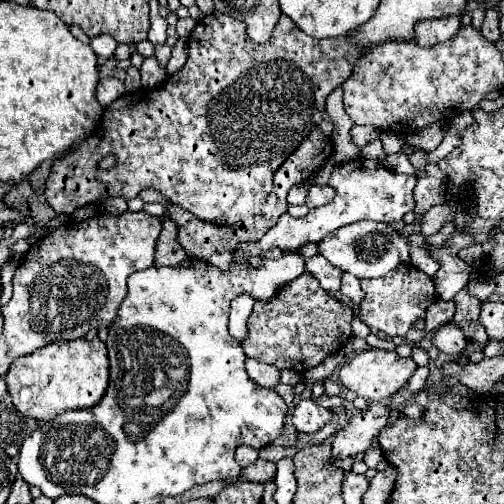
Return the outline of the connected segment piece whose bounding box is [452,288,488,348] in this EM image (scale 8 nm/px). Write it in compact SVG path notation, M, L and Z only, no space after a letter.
M464 288L456 298L456 314L454 314L454 324L464 332L466 340L472 344L478 344L480 348L486 346L488 334L484 326L480 324L480 300L470 296L468 290Z

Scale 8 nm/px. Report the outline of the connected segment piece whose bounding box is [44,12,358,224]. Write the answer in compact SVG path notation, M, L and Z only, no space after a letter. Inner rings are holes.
M214 12L210 16L204 16L202 20L196 22L192 34L190 34L190 40L188 40L188 60L186 64L188 66L182 66L174 76L170 76L160 88L156 90L136 90L136 92L130 92L130 94L124 94L122 98L114 100L102 114L102 120L100 120L100 126L98 130L72 154L68 154L66 158L62 160L56 160L52 170L50 170L50 176L46 180L46 190L44 190L44 196L46 200L50 202L50 206L60 214L72 214L76 208L82 208L86 204L92 204L92 202L102 202L106 198L126 198L126 200L132 200L136 198L144 188L156 188L162 196L166 196L172 204L188 210L190 214L194 214L196 218L200 220L206 220L206 222L216 222L216 224L234 224L236 220L240 218L246 218L246 216L252 216L260 206L262 202L266 200L266 196L270 194L272 190L272 176L274 172L280 168L280 164L300 146L300 142L320 124L322 120L322 114L324 114L324 108L326 108L326 98L328 94L338 88L344 80L348 80L350 76L350 70L352 66L358 62L358 56L356 56L356 50L354 48L348 48L348 38L346 36L340 36L336 40L316 40L312 36L304 36L304 32L300 32L290 20L288 16L280 16L276 28L274 28L274 34L268 42L264 44L256 44L248 38L246 34L246 26L244 22L228 16L228 14L222 14L222 12ZM106 156L114 156L116 158L116 166L108 168L108 170L98 170L96 164L106 158ZM94 180L100 182L100 186L104 184L106 190L94 190Z

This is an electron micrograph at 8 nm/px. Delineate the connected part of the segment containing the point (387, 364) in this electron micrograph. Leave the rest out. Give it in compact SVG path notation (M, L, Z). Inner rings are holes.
M372 348L372 350L364 350L356 354L350 362L346 362L340 368L338 378L340 378L340 384L352 390L356 396L376 402L376 400L386 400L394 396L400 390L400 386L404 386L410 380L414 370L416 370L416 364L412 358L400 358L396 352Z

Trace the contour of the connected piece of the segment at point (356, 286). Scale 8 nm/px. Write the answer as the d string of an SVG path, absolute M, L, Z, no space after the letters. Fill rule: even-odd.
M342 274L340 292L342 292L344 296L350 296L356 306L358 306L360 300L364 298L364 292L362 292L362 288L360 288L360 280L358 280L356 276L352 276L352 274Z

